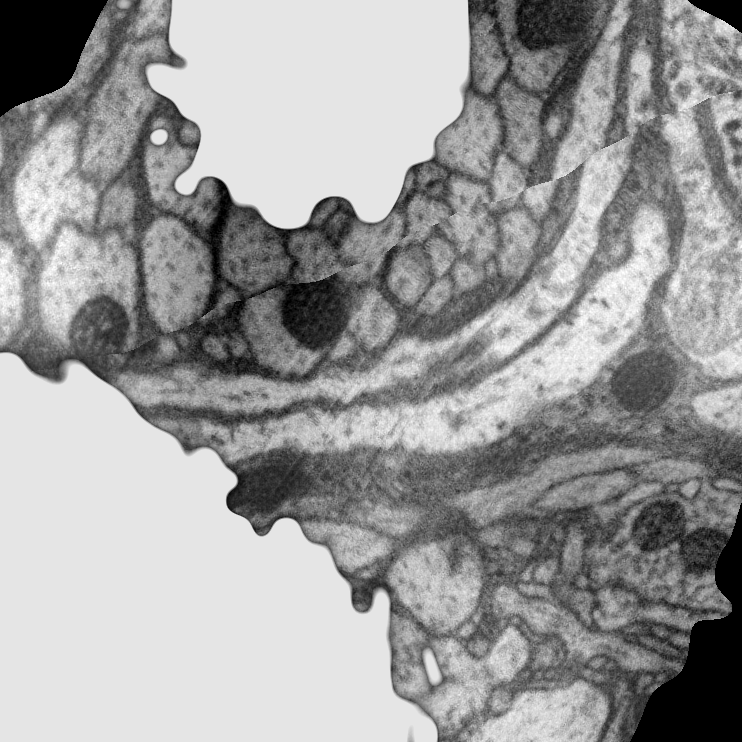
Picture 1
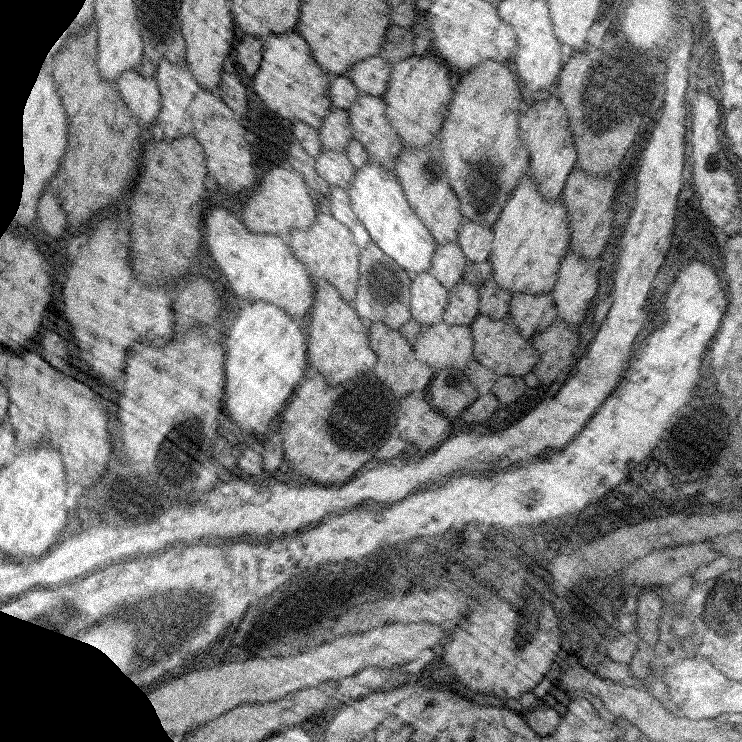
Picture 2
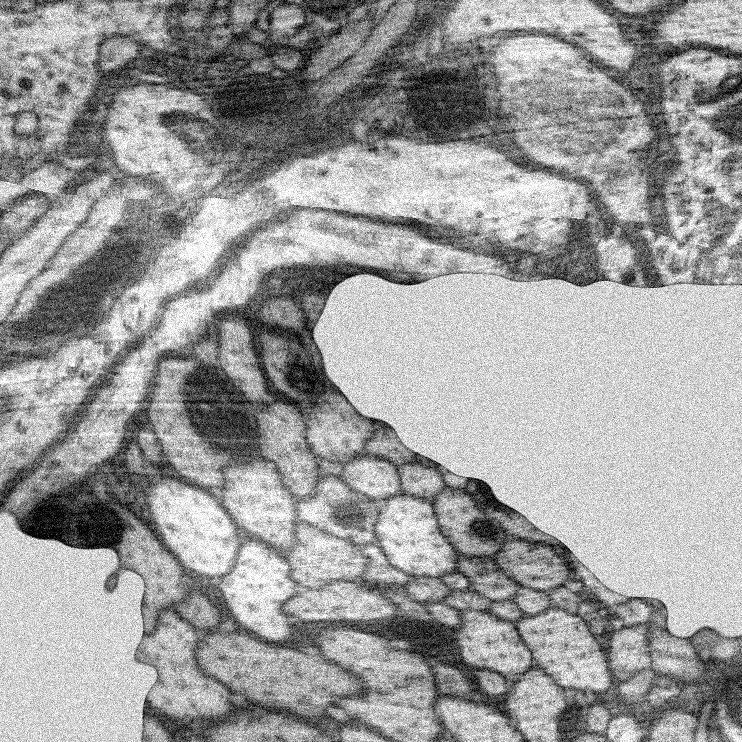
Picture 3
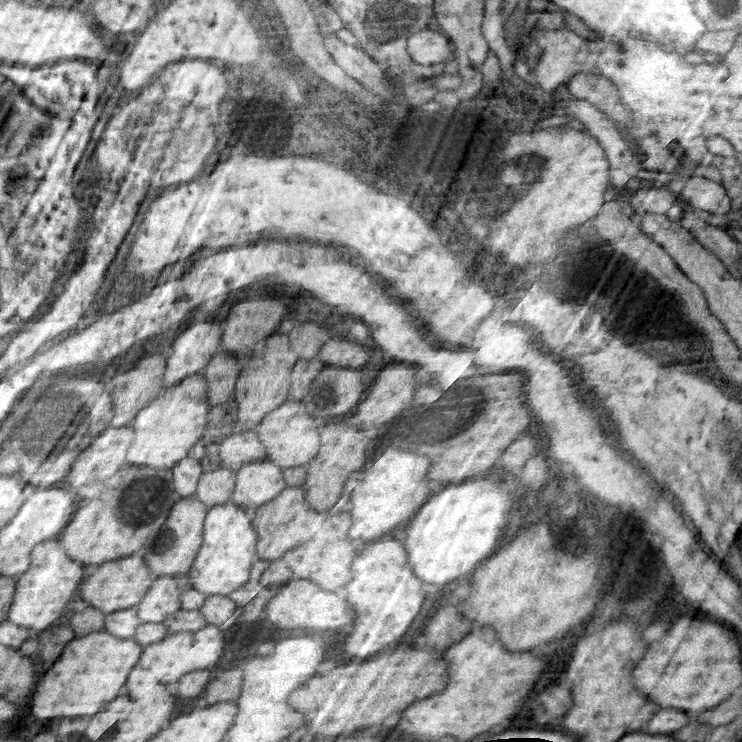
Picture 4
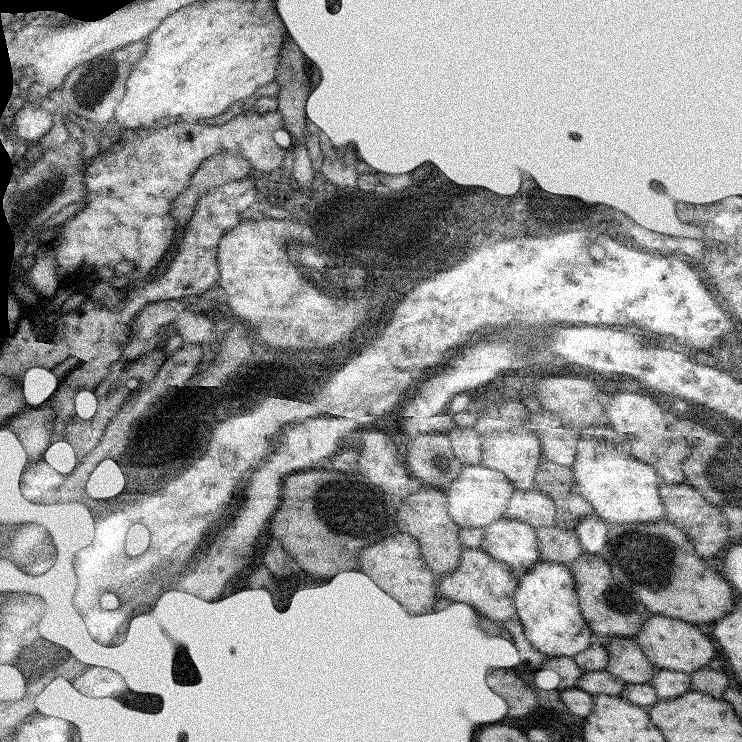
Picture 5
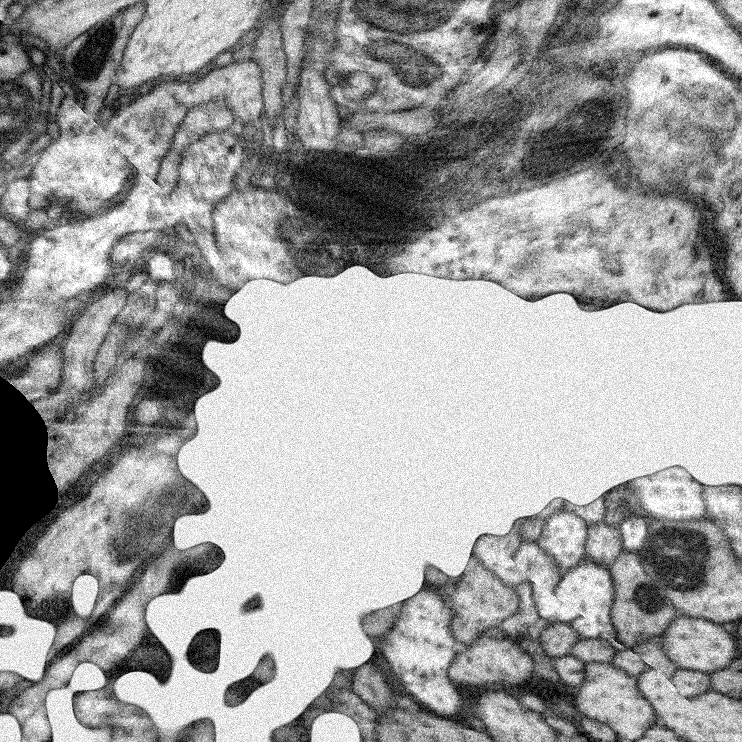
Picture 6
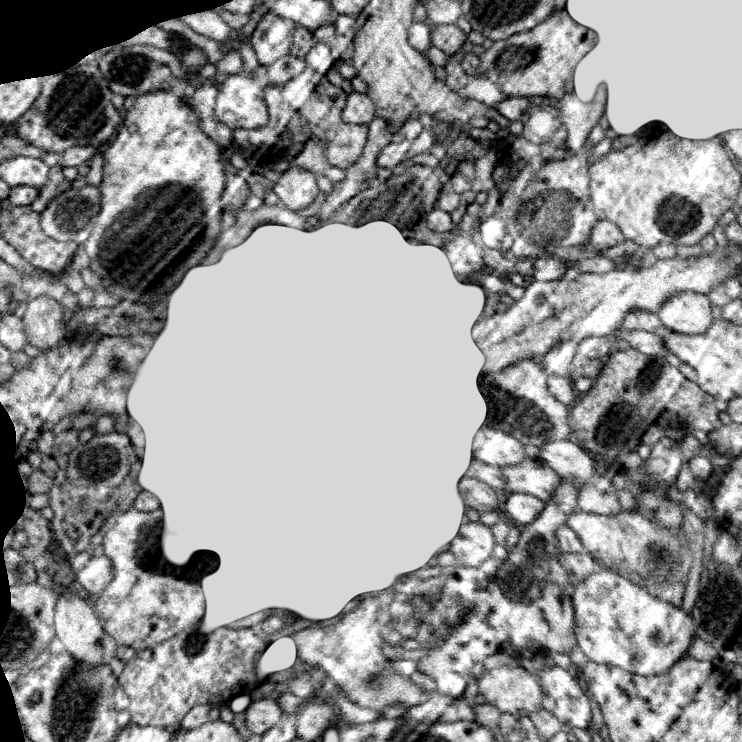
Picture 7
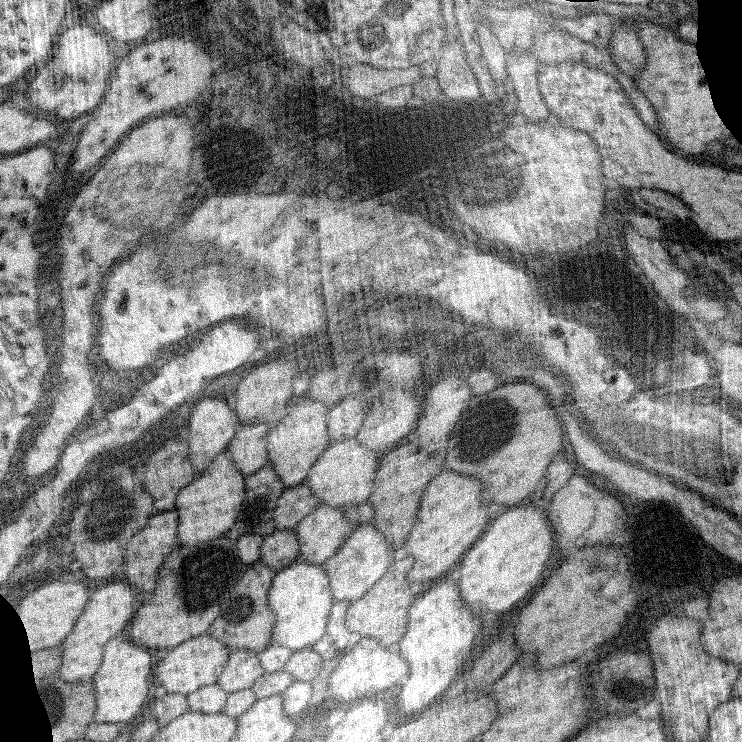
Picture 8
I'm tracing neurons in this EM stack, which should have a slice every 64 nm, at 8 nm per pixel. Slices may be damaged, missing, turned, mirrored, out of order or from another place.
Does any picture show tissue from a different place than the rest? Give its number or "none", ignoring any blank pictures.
7

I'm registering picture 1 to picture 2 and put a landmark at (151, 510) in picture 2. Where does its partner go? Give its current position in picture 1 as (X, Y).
(101, 363)

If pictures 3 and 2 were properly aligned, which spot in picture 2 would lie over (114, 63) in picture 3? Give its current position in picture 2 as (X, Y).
(532, 716)

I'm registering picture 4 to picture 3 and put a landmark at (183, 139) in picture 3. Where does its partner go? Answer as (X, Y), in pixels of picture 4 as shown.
(530, 182)

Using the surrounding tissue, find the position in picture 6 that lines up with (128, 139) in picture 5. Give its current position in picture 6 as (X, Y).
(123, 104)

